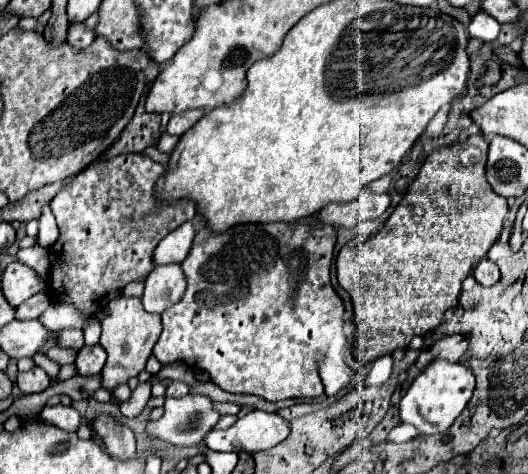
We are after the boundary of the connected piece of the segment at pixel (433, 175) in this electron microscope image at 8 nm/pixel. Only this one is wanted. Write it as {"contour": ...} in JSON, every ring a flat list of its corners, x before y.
{"contour":[[482,135,468,137,464,143,432,153,384,227,366,243,354,245,354,241,350,241,340,249,336,259,336,277,353,303,356,332,352,357,358,363,368,365,382,355,392,355,396,349,406,349,414,337,424,337,428,331,436,329,446,311,458,305,462,281,494,245,508,213,508,201,488,187,484,175,486,155,488,141]]}

